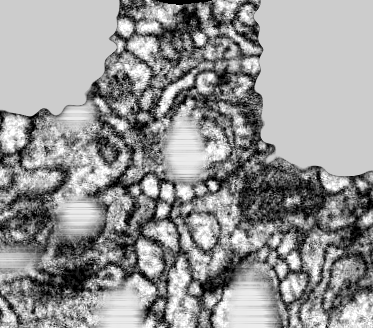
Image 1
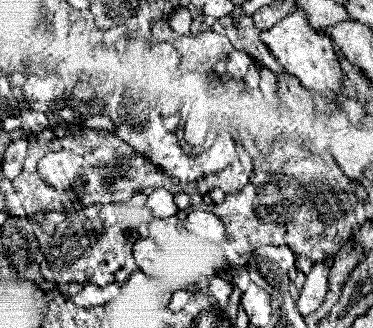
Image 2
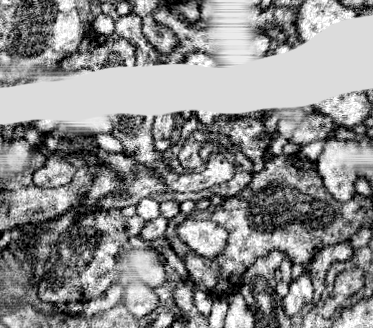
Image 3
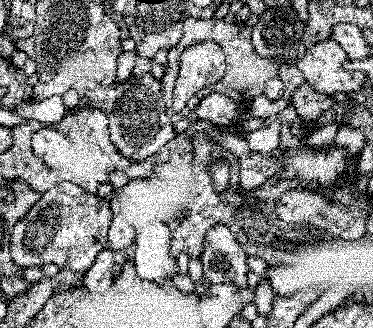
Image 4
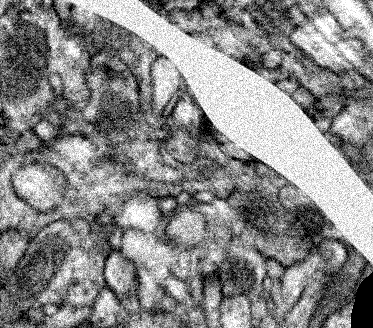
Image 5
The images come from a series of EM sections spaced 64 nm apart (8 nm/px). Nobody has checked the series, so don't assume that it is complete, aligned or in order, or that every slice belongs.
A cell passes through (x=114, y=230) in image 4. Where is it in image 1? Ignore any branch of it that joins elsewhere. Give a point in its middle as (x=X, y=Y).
(x=150, y=255)

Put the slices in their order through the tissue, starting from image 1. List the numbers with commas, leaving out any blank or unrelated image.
1, 3, 2, 5, 4

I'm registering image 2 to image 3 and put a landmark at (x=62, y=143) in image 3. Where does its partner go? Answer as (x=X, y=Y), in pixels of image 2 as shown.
(x=65, y=127)

